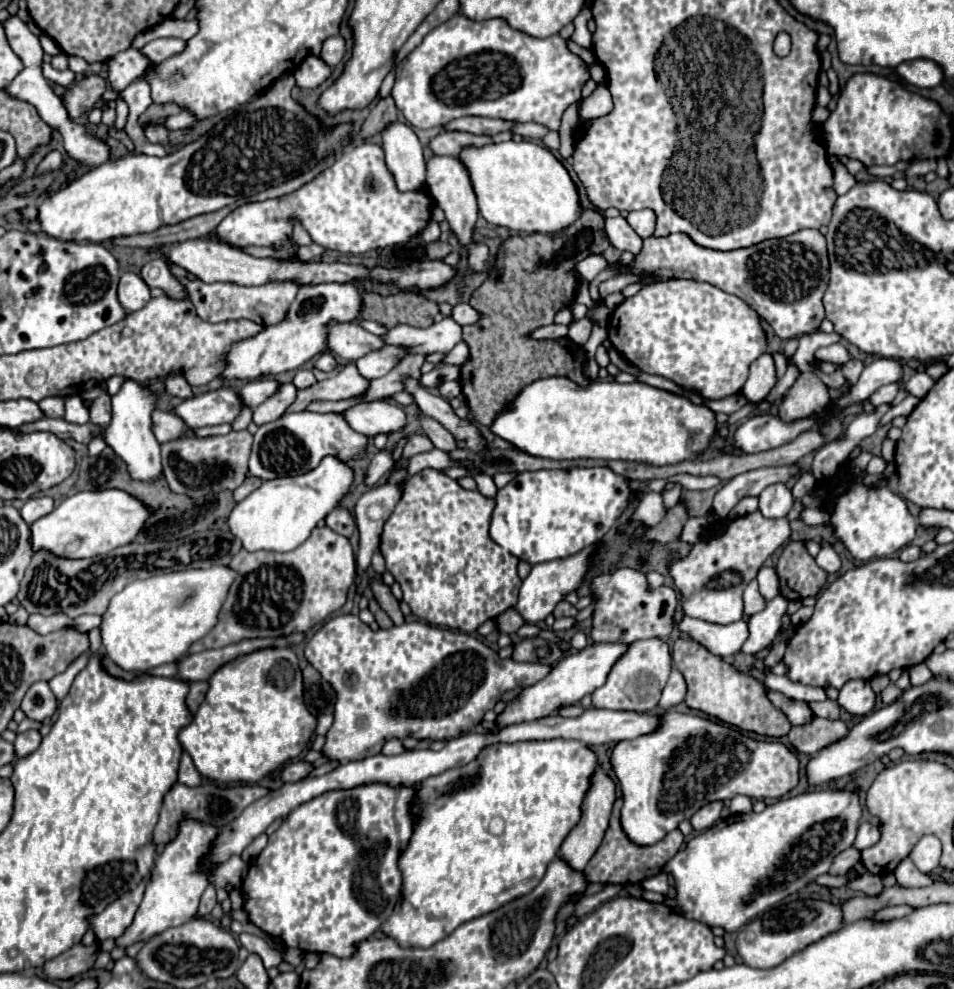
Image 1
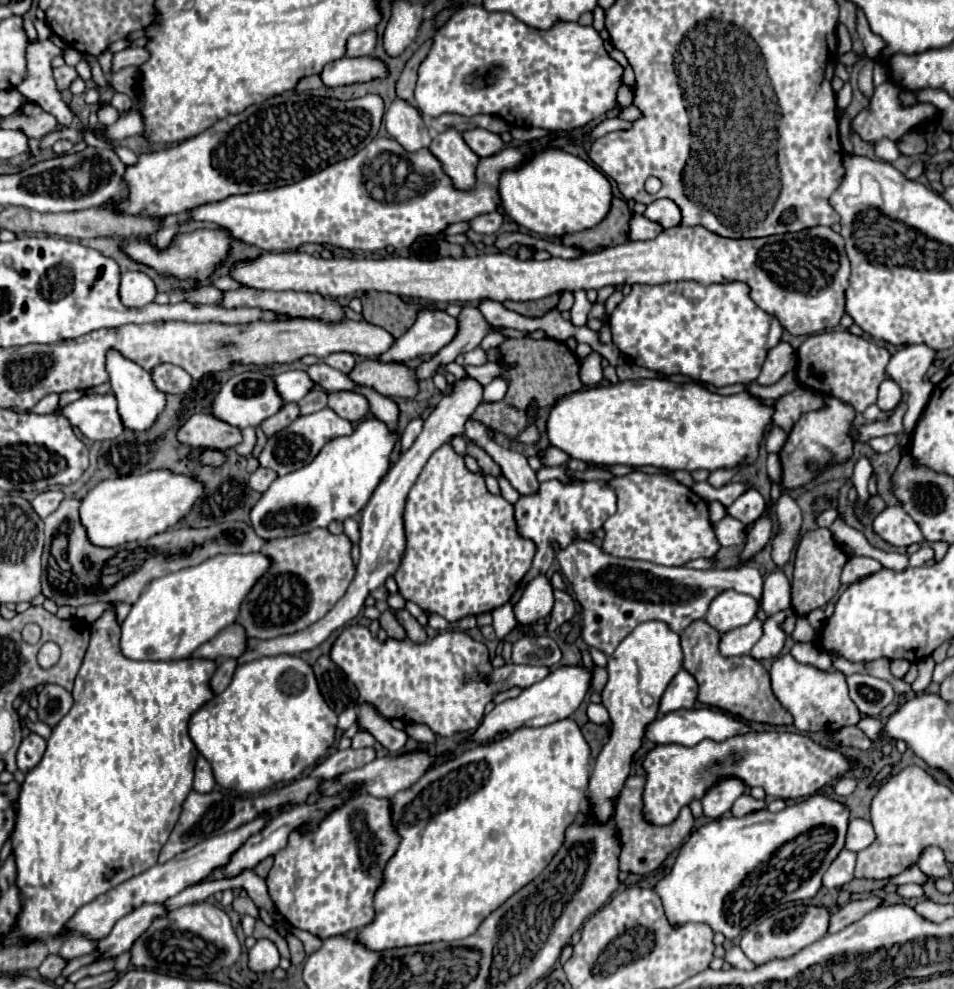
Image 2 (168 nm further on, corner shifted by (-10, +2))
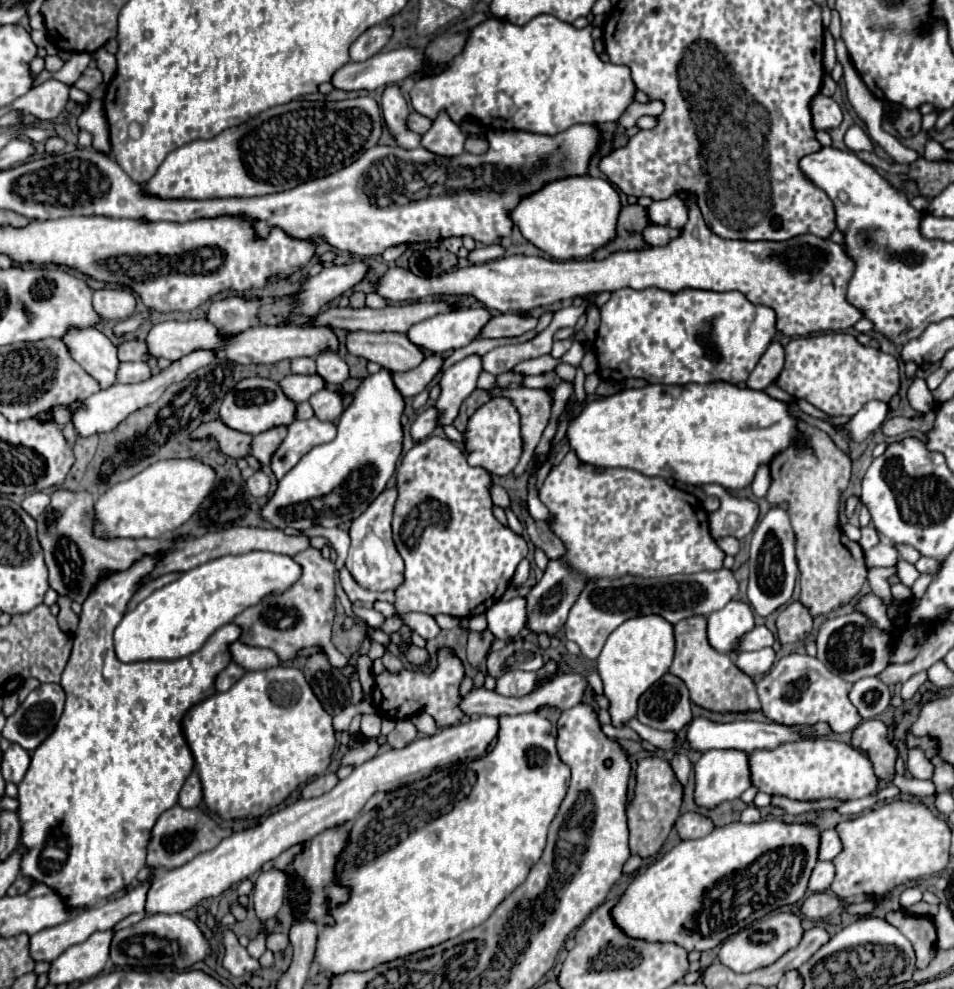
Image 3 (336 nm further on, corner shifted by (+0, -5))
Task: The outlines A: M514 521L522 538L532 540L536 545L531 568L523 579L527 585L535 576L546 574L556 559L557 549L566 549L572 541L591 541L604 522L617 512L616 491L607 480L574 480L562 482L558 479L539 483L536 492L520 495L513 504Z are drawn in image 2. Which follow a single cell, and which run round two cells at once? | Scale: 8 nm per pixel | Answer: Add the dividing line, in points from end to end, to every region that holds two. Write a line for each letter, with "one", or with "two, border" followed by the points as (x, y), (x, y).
A: one

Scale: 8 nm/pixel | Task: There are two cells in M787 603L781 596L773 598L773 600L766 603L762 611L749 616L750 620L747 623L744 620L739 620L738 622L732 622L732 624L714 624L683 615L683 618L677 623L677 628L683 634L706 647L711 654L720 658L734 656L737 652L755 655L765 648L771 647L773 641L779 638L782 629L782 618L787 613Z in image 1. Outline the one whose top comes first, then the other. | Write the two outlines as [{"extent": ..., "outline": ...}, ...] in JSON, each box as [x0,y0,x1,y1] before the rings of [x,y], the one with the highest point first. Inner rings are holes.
[{"extent":[741,596,787,655],"outline":[[[779,596],[773,598],[762,611],[753,614],[748,620],[749,636],[741,648],[744,654],[755,655],[771,647],[779,638],[782,629],[782,618],[787,613],[787,601]]]},{"extent":[677,615,749,658],"outline":[[[683,615],[677,623],[677,628],[720,658],[734,656],[737,652],[741,652],[749,636],[748,625],[744,620],[723,625]]]}]

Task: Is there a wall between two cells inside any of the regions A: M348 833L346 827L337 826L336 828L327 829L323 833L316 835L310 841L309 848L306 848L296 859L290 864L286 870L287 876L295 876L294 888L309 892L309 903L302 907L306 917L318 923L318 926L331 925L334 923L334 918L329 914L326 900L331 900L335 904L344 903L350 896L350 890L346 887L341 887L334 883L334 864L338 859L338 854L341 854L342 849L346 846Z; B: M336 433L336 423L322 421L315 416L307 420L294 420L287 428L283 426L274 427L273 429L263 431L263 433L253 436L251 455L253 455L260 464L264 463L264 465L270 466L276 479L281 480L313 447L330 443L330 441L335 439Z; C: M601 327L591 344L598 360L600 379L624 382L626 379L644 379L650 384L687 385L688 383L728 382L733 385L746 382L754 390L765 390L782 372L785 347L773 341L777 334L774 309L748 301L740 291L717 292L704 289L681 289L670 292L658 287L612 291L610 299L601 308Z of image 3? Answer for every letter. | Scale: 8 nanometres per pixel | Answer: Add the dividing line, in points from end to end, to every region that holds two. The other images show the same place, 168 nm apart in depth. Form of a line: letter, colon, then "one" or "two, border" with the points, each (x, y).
A: one
B: two, border (287, 428), (285, 436), (271, 457), (270, 465)
C: two, border (773, 341), (761, 354), (757, 363), (749, 372), (746, 381)

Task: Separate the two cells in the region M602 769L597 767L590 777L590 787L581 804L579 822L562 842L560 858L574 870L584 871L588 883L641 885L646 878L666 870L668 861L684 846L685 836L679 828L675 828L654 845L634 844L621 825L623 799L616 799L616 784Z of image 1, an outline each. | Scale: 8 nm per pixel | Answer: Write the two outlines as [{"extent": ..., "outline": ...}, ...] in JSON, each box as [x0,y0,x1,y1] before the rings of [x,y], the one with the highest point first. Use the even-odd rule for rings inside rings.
[{"extent":[560,767,616,871],"outline":[[[597,767],[595,772],[592,773],[590,787],[584,795],[581,804],[579,822],[570,830],[570,833],[566,836],[560,847],[560,858],[565,860],[574,870],[584,871],[587,862],[595,854],[595,850],[598,850],[600,847],[607,826],[609,826],[610,815],[612,814],[613,805],[616,801],[616,784],[602,769],[601,767]]]},{"extent":[584,799,685,884],"outline":[[[616,799],[613,805],[613,811],[610,815],[609,826],[607,826],[606,833],[600,847],[595,850],[590,861],[587,862],[584,874],[588,883],[602,883],[606,884],[640,884],[646,878],[651,878],[651,876],[656,876],[656,874],[666,870],[667,863],[673,856],[682,849],[684,846],[685,836],[679,828],[675,828],[666,837],[662,838],[660,842],[656,842],[654,845],[650,846],[638,846],[634,844],[626,836],[624,829],[621,825],[621,806],[623,805],[623,799]]]}]

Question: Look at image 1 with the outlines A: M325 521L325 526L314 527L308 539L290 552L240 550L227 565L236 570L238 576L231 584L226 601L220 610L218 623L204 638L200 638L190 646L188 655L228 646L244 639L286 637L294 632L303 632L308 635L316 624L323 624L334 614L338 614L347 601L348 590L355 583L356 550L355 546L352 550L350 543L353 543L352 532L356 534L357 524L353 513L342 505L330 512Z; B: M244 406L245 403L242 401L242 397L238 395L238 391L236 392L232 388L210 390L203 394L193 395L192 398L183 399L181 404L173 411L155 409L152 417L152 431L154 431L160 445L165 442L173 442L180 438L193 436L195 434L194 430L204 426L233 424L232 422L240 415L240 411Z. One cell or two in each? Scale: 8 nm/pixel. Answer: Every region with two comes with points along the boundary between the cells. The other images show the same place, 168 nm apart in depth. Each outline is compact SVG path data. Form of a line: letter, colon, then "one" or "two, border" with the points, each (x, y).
A: two, border (325, 526), (327, 525), (351, 540)
B: two, border (172, 411), (183, 421), (193, 430)

